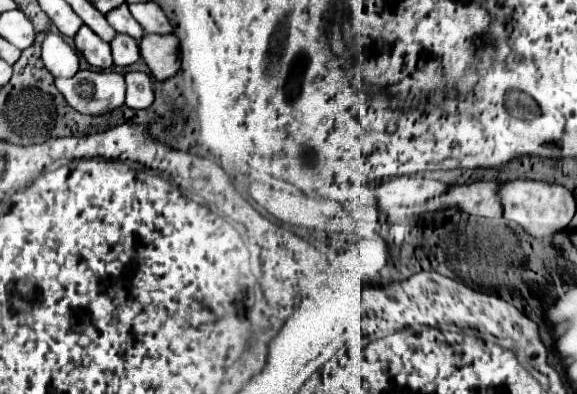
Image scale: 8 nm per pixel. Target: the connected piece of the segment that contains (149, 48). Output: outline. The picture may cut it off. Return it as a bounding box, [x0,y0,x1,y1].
[140,35,180,81]

